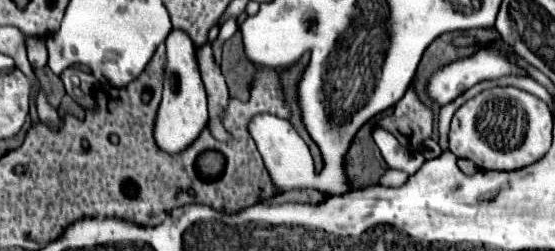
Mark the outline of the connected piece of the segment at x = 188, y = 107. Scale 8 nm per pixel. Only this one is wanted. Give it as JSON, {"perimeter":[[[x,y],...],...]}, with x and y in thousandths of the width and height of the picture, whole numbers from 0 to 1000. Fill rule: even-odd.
{"perimeter":[[[308,120],[297,159],[297,183],[301,183],[301,231],[297,231],[297,295],[294,295],[294,398],[283,438],[276,534],[286,598],[303,614],[321,614],[348,558],[359,550],[359,534],[377,486],[373,375],[359,295],[355,183],[351,167],[344,167],[344,151],[337,151],[337,127]]]}

